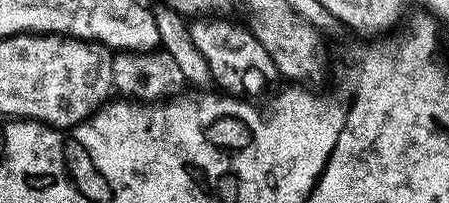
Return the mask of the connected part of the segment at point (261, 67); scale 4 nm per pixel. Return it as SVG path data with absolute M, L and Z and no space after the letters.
M195 18L189 24L192 42L210 67L212 81L219 90L231 96L253 97L260 94L275 78L278 79L279 71L253 30L226 20L230 19Z

